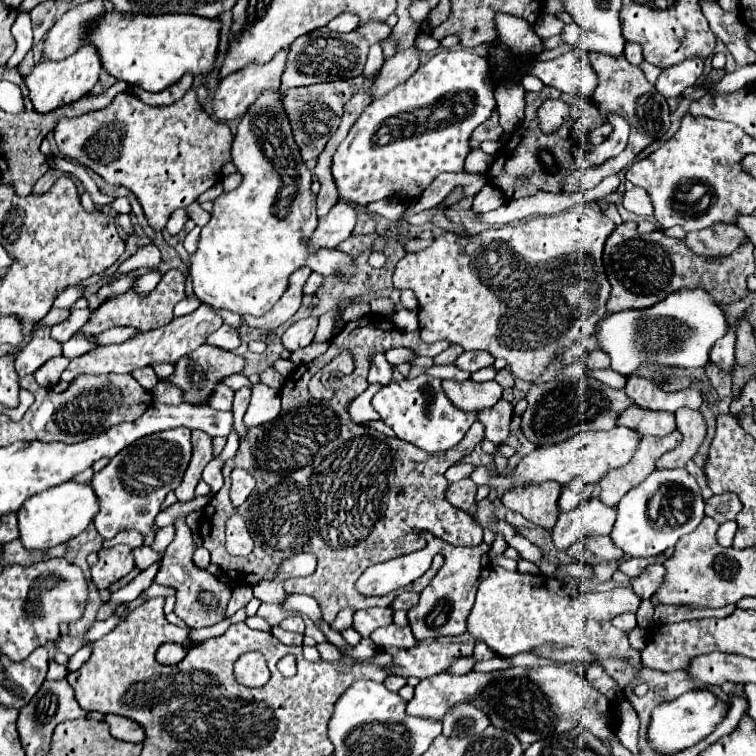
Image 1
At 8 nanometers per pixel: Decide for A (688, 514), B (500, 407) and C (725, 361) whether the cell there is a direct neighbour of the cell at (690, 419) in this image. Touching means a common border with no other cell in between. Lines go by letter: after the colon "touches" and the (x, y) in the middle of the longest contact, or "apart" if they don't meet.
A: touches (670, 467)
B: apart
C: apart

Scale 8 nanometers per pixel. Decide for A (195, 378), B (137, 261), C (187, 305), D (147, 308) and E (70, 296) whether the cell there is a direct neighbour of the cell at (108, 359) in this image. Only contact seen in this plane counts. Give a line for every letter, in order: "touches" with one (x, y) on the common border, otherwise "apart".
A: touches (190, 352)
B: apart
C: touches (188, 314)
D: touches (158, 327)
E: apart

